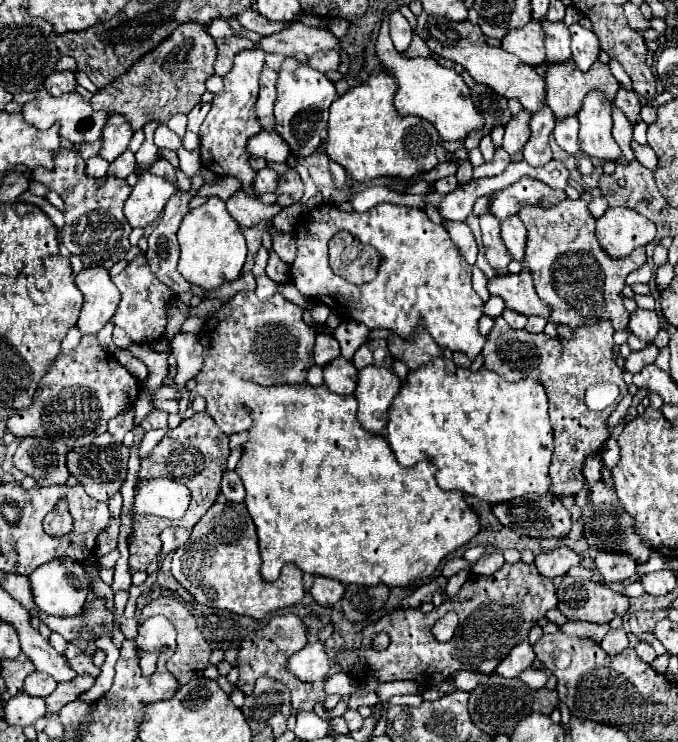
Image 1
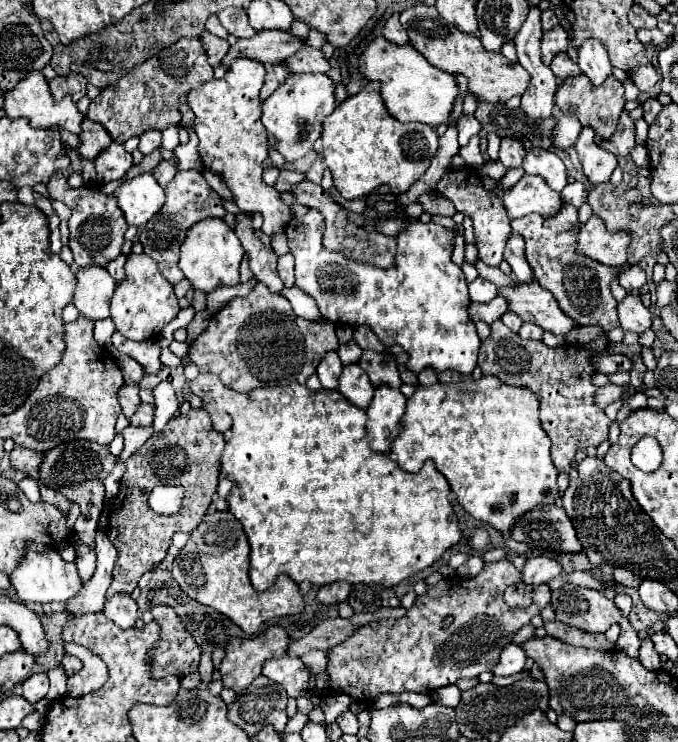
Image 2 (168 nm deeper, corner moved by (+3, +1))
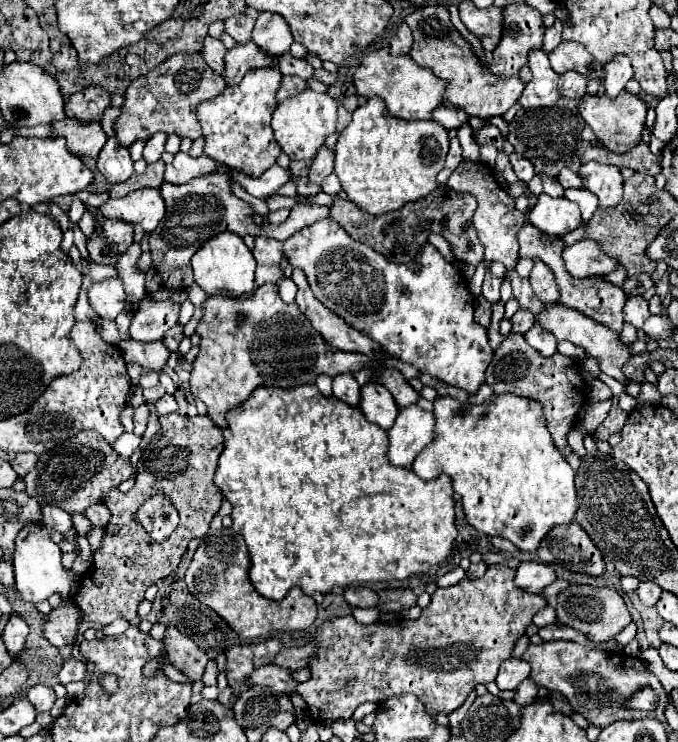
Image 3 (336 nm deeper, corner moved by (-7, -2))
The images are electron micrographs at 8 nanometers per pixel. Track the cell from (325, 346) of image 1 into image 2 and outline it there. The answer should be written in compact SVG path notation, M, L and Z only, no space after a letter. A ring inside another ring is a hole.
M325 354L325 358L321 360L321 364L317 368L317 376L325 390L337 390L341 368L343 368L343 364L337 354Z

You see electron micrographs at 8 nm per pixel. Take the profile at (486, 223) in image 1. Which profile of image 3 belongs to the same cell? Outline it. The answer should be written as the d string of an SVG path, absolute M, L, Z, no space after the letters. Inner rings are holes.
M461 161L459 167L451 173L447 185L453 191L467 191L467 193L471 193L477 199L479 207L477 207L477 211L473 215L473 225L477 229L479 241L485 247L485 259L487 261L501 261L507 267L507 271L515 269L515 265L519 261L517 233L527 223L527 213L515 209L513 199L495 181L491 167L487 167L481 161Z

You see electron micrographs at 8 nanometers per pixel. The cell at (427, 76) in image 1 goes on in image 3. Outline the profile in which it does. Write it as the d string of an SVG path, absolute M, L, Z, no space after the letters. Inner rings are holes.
M383 47L379 51L373 51L367 55L361 63L361 67L353 75L353 83L357 87L357 95L365 97L381 97L387 103L387 109L391 115L399 119L433 119L433 111L443 105L447 81L435 79L431 69L419 67L409 55L393 57L389 47Z

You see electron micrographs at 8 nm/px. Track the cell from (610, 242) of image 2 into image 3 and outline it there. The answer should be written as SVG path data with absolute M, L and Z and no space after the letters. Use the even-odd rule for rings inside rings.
M583 239L583 241L577 241L577 243L571 245L571 247L565 247L565 251L563 251L563 261L565 261L567 271L571 271L571 275L575 275L575 277L609 275L609 273L613 273L613 271L619 267L619 261L613 259L613 257L609 257L609 255L601 249L601 243L597 243L595 239Z

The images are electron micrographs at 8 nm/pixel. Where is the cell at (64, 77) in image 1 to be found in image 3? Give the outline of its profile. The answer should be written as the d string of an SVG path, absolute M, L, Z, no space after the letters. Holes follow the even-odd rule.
M85 87L65 101L65 111L69 117L83 121L99 121L105 107L109 105L109 93L103 87Z

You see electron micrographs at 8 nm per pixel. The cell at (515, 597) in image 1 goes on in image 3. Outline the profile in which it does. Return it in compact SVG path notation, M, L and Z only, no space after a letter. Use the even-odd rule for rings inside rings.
M489 565L481 579L463 579L453 587L437 589L431 595L429 607L421 611L419 619L403 619L393 623L371 623L361 625L353 615L325 621L313 641L321 647L311 659L311 679L299 683L295 689L309 707L309 717L315 721L349 719L361 703L385 703L391 695L413 693L427 707L427 711L451 713L473 691L477 683L491 683L499 671L499 663L511 657L515 641L525 635L533 615L547 607L549 601L541 593L527 593L515 585L515 569L503 565Z

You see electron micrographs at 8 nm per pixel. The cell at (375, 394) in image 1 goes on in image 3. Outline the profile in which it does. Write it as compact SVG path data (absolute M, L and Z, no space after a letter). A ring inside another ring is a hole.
M417 405L399 409L393 427L387 431L389 461L399 467L409 467L415 455L431 441L433 425L431 411L423 411Z

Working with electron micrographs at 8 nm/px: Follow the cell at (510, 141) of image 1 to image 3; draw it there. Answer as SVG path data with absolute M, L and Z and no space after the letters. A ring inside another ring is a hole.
M511 153L509 155L509 161L511 161L513 169L515 169L515 175L521 181L531 181L531 177L535 175L535 169L533 169L533 165L531 165L531 161L527 157L523 157L519 153Z

